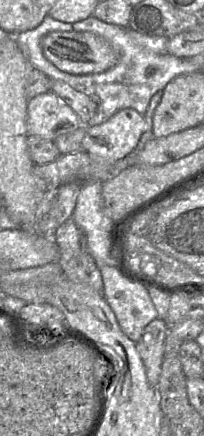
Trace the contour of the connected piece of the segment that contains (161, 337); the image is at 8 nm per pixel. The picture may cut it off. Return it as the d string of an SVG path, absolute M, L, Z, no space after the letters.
M156 318L144 328L142 337L136 343L137 351L146 369L147 380L149 384L155 389L157 388L162 371L162 362L164 359L165 341L167 335L168 335L168 324L166 320Z

